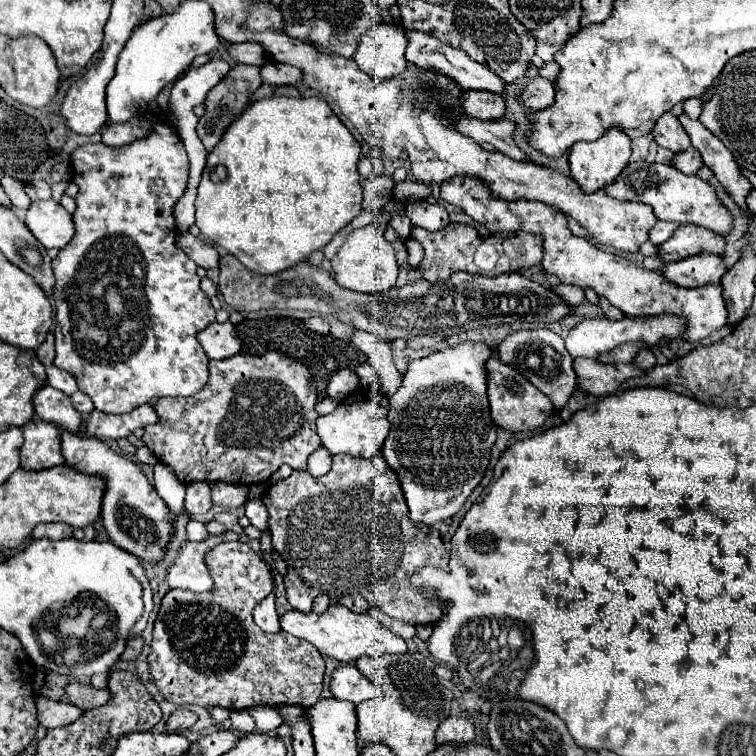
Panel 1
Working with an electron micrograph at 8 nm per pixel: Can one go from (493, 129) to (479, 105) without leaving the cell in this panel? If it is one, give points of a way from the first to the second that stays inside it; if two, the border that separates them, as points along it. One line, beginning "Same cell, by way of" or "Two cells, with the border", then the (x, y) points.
Two cells, with the border (464, 113), (467, 116), (486, 121), (497, 120), (497, 118), (504, 117)

